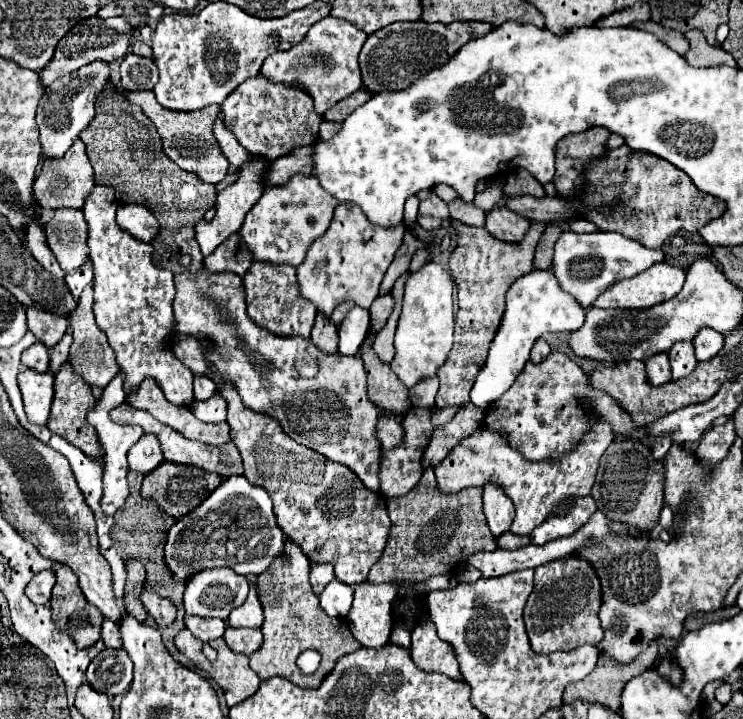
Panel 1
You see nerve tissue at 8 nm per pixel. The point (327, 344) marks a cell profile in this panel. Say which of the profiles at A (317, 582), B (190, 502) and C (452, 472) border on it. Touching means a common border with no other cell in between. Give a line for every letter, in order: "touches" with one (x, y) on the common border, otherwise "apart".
A: apart
B: apart
C: apart

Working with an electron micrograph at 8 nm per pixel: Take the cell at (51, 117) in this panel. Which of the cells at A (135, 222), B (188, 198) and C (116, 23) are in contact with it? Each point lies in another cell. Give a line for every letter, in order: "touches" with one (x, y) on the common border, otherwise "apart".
A: apart
B: touches (94, 108)
C: touches (76, 69)

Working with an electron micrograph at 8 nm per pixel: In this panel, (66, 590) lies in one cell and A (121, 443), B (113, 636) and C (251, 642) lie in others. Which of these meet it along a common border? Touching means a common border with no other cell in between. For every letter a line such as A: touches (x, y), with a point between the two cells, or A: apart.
A: apart
B: touches (100, 628)
C: apart

